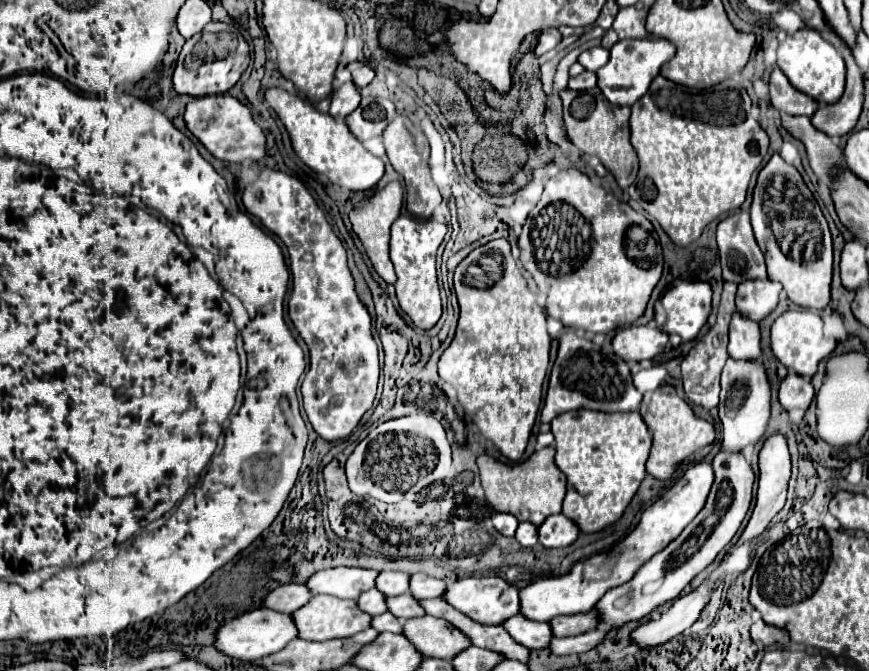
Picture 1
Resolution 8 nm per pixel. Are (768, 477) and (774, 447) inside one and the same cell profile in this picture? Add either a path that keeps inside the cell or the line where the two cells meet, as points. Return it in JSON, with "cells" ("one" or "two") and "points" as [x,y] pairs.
{"cells":"one","points":[[773,463]]}

